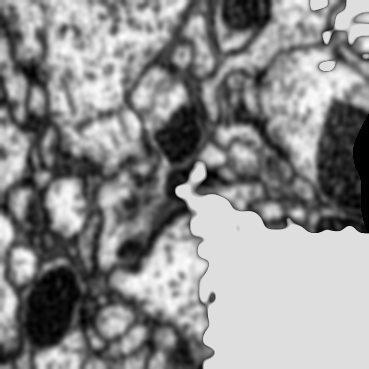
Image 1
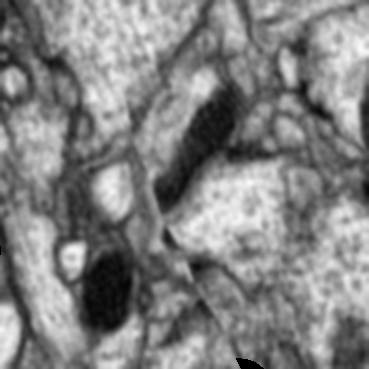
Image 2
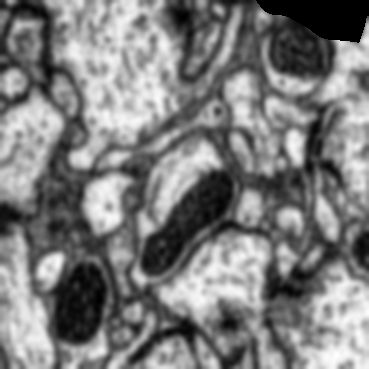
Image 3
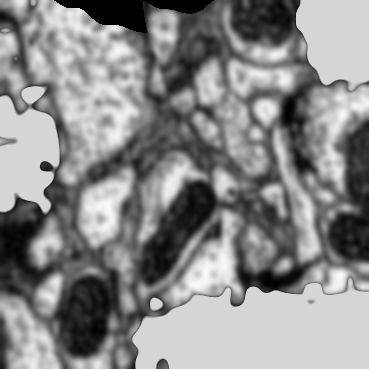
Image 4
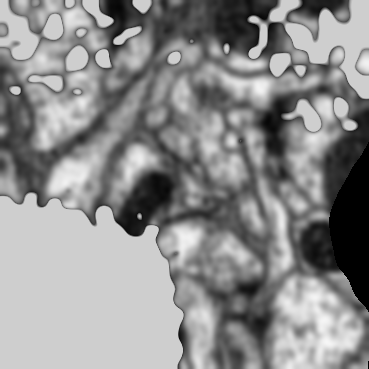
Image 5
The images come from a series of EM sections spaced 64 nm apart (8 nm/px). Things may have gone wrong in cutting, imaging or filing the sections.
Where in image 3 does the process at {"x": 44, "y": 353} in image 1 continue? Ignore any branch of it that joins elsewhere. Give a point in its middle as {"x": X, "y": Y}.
{"x": 80, "y": 311}

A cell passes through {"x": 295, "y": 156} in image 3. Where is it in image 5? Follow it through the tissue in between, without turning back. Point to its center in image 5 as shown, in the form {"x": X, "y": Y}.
{"x": 237, "y": 117}

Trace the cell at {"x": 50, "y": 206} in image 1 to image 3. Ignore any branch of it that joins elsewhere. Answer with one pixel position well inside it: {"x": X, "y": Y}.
{"x": 101, "y": 205}

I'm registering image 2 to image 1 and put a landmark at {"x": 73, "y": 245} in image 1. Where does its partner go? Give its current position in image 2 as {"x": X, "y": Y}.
{"x": 118, "y": 234}

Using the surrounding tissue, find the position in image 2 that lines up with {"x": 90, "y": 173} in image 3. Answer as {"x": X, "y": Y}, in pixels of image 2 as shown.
{"x": 101, "y": 158}

